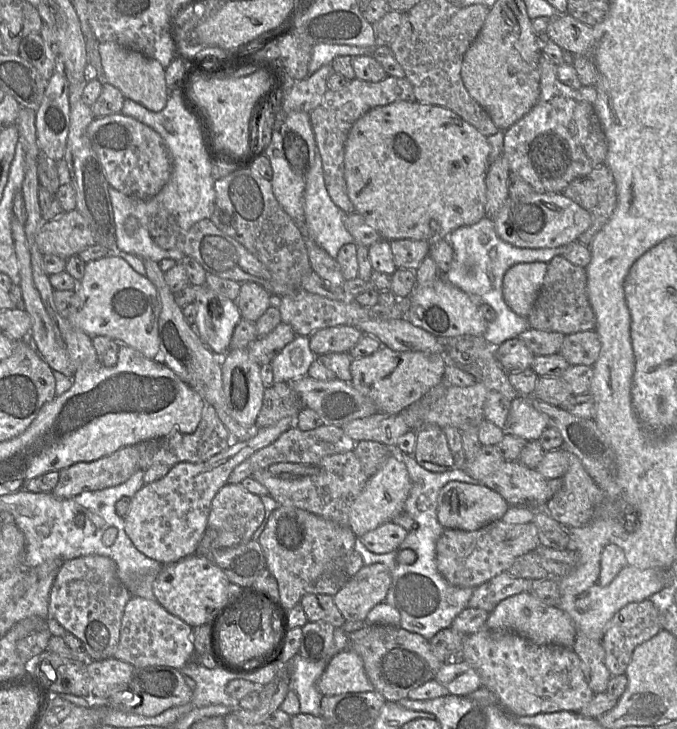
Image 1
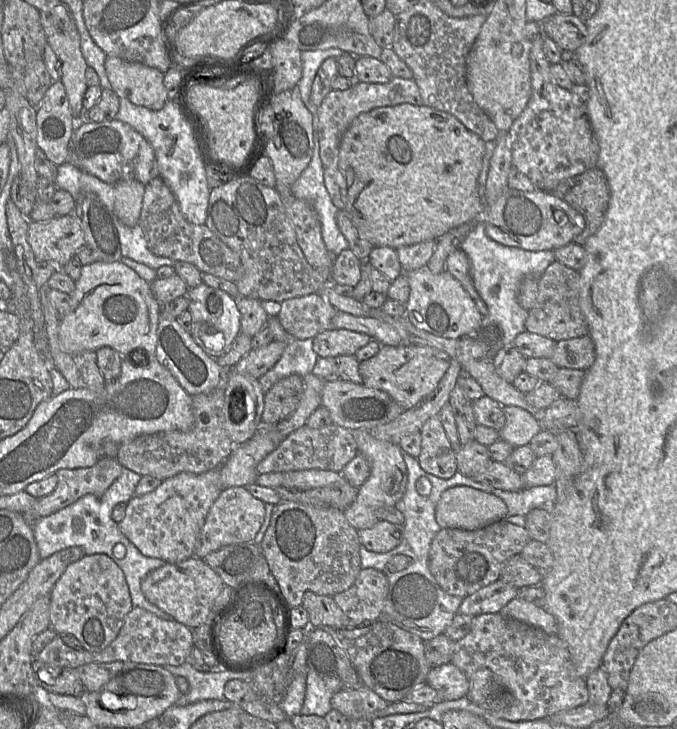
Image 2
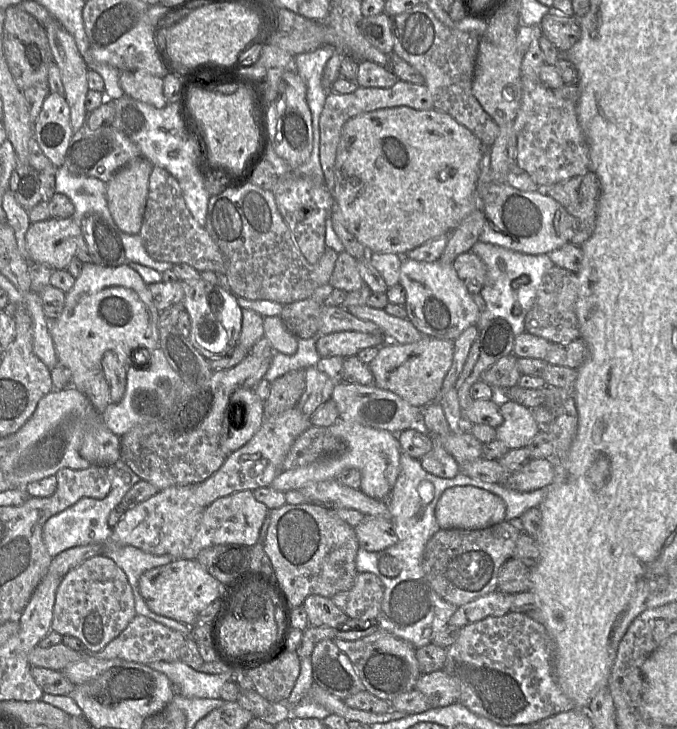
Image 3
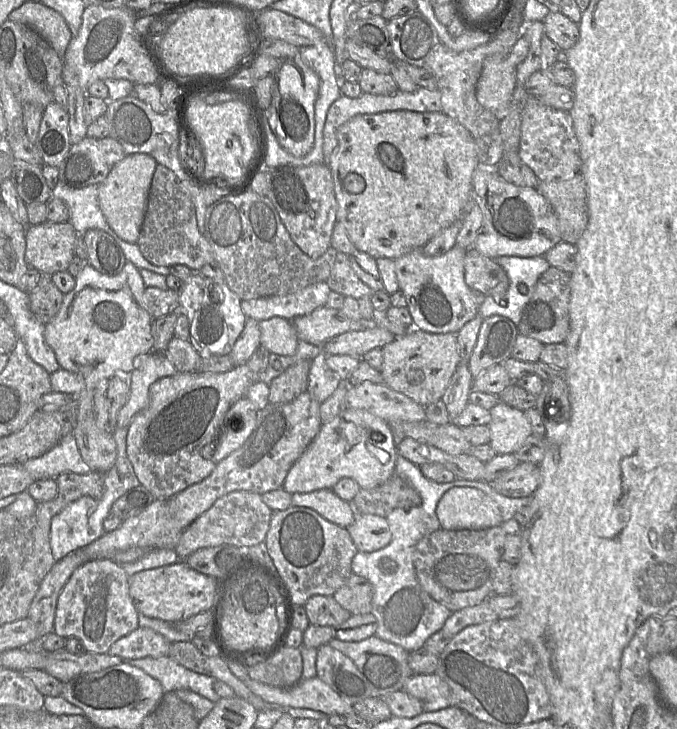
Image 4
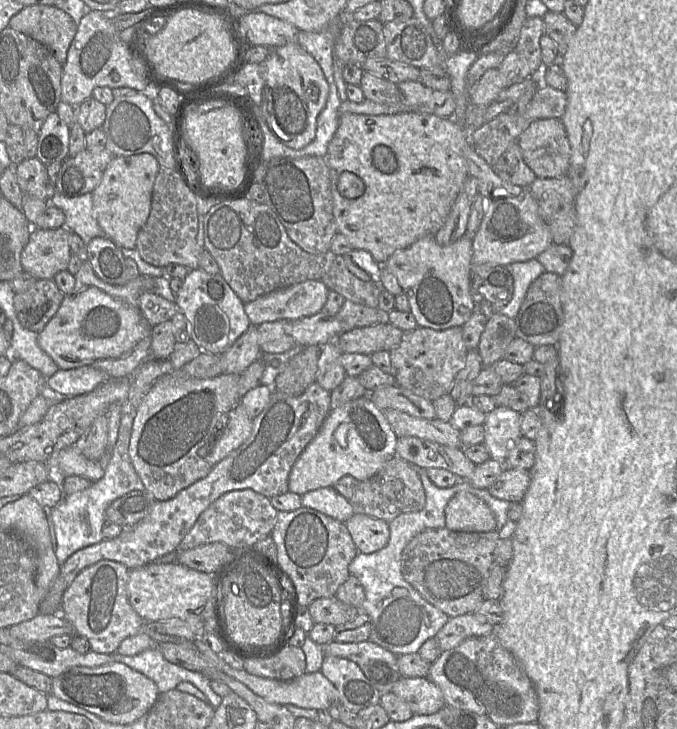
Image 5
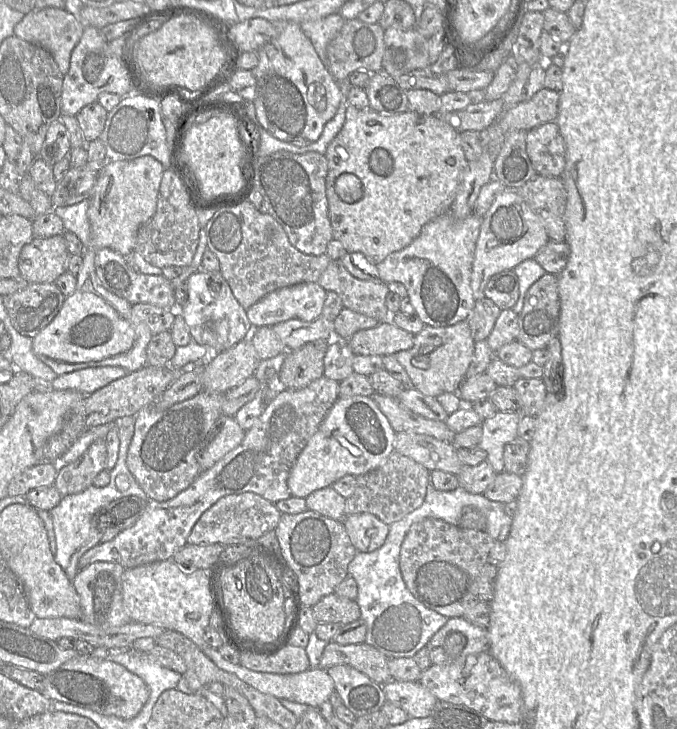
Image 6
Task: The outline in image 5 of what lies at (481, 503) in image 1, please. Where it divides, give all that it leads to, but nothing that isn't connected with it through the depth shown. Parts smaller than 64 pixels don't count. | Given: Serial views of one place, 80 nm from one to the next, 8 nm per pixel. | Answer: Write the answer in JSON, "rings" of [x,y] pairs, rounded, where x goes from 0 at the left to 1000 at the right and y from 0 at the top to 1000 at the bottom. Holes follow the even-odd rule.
{"rings":[[[679,674],[657,695],[657,723],[671,728],[719,730],[733,727],[734,719],[727,700],[710,683]]]}

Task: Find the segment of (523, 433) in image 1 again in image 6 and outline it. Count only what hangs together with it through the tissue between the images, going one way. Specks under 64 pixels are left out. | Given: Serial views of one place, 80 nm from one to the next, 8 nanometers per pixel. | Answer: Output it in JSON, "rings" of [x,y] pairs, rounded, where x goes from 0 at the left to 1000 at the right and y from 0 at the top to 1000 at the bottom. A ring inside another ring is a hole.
{"rings":[[[734,564],[710,580],[712,598],[706,612],[718,619],[718,631],[734,649],[744,645],[746,610],[765,598],[768,571],[765,565]]]}

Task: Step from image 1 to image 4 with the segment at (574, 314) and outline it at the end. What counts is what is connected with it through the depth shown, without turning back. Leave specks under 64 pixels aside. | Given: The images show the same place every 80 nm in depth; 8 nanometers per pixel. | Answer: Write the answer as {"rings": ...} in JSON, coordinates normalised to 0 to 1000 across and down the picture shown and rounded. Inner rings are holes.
{"rings":[[[812,365],[795,383],[786,407],[773,425],[764,447],[765,457],[802,473],[833,469],[842,453],[842,385],[843,376]]]}

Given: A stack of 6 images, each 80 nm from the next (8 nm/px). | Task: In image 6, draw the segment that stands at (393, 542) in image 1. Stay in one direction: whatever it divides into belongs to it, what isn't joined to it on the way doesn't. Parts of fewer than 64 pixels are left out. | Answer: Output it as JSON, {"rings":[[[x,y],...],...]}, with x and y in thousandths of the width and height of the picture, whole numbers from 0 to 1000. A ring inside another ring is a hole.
{"rings":[[[547,704],[511,706],[505,719],[521,749],[533,757],[549,757],[569,743],[575,720]]]}

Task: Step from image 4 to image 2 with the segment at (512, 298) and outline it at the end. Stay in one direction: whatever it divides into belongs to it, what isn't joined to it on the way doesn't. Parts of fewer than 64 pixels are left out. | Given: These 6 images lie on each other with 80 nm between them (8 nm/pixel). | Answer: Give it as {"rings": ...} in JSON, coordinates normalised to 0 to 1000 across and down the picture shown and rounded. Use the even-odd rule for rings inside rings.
{"rings":[[[712,302],[700,306],[693,321],[678,335],[678,342],[693,355],[699,391],[721,424],[719,432],[713,435],[712,449],[736,446],[743,454],[744,473],[758,472],[761,464],[777,454],[775,442],[780,435],[780,425],[764,412],[768,388],[777,379],[799,379],[821,358],[818,344],[781,344],[744,337],[719,324]]]}

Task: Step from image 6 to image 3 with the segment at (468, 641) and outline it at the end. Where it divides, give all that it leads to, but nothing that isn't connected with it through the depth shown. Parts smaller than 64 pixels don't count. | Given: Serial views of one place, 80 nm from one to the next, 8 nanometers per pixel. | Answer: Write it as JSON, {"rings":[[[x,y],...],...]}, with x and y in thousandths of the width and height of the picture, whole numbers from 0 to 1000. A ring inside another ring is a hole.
{"rings":[[[734,808],[678,831],[662,856],[682,861],[722,845],[742,845],[753,838],[753,830],[755,815]]]}

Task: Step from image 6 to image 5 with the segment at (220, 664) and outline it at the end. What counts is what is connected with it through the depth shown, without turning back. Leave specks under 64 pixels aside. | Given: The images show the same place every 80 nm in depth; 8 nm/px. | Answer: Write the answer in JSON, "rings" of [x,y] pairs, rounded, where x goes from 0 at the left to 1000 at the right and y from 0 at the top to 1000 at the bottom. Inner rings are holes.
{"rings":[[[287,878],[287,883],[298,898],[307,904],[309,911],[355,934],[378,953],[387,956],[399,964],[411,964],[415,967],[431,966],[443,971],[467,973],[471,975],[484,973],[490,964],[501,962],[501,951],[498,945],[473,920],[465,923],[449,923],[448,926],[427,934],[383,929],[368,925],[360,918],[349,919],[343,916],[329,904],[326,904],[321,896],[315,894],[295,878]]]}

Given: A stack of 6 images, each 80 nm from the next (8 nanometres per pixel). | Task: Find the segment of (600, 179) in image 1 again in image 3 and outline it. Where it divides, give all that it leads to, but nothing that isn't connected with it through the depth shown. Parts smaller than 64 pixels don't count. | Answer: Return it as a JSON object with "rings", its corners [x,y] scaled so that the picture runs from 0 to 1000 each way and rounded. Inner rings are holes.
{"rings":[[[874,235],[799,258],[826,277],[852,302],[852,316],[843,333],[858,337],[877,318],[888,257]]]}

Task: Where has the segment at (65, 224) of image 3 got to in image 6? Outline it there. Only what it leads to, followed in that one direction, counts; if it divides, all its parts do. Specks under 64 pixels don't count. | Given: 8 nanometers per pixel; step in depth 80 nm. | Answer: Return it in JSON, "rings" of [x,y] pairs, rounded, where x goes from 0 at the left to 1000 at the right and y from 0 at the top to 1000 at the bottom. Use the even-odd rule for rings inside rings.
{"rings":[[[93,322],[49,325],[27,351],[28,379],[41,390],[80,388],[97,373],[100,343]]]}

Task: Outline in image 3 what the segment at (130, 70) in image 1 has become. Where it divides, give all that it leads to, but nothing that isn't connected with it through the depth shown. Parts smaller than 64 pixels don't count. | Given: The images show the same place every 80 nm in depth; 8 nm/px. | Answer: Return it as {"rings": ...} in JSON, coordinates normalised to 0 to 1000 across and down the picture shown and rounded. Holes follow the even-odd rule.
{"rings":[[[179,97],[176,115],[185,130],[232,150],[248,143],[241,128],[241,107],[216,97]]]}

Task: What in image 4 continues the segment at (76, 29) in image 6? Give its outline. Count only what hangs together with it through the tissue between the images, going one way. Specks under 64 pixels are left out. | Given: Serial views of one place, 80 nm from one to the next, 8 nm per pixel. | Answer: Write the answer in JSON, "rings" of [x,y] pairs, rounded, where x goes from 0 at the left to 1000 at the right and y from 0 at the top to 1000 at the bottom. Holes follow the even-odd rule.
{"rings":[[[37,1],[12,26],[37,33],[65,52],[92,81],[106,53],[105,43],[84,15],[53,1]]]}

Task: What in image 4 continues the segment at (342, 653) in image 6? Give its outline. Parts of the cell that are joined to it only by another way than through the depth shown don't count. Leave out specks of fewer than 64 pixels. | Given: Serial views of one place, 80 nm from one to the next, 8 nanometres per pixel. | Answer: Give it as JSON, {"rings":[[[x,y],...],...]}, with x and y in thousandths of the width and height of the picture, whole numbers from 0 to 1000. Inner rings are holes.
{"rings":[[[549,871],[535,879],[504,879],[490,875],[489,888],[514,900],[536,925],[552,956],[567,956],[575,951],[595,945],[600,934],[610,926],[603,911],[604,894],[589,885]]]}

